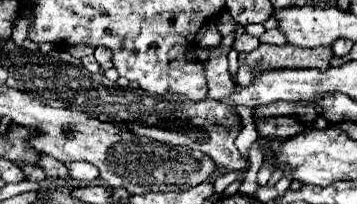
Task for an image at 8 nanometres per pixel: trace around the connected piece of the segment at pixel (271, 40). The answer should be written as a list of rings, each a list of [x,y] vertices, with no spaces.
[[[273,28],[273,30],[265,30],[265,32],[259,36],[259,42],[267,42],[267,44],[283,46],[287,40],[285,40],[285,36],[283,36],[277,28]]]

